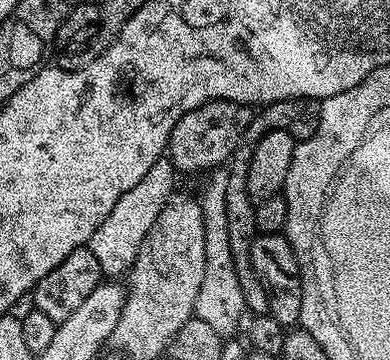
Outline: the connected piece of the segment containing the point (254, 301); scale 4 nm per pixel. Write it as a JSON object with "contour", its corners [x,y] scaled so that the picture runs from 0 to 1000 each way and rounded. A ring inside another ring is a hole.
{"contour":[[[728,275],[687,286],[682,297],[667,300],[651,317],[644,347],[633,347],[623,381],[613,381],[613,403],[600,414],[582,456],[587,478],[582,492],[582,669],[592,669],[592,714],[603,725],[603,758],[623,803],[628,850],[649,875],[687,875],[690,850],[685,847],[685,814],[674,814],[674,792],[664,792],[644,736],[644,681],[664,650],[654,625],[654,567],[633,536],[633,469],[644,447],[644,425],[654,403],[664,403],[674,378],[697,364],[733,364],[764,392],[797,381],[797,369],[808,369],[818,347],[821,311],[823,289],[808,275]]]}

